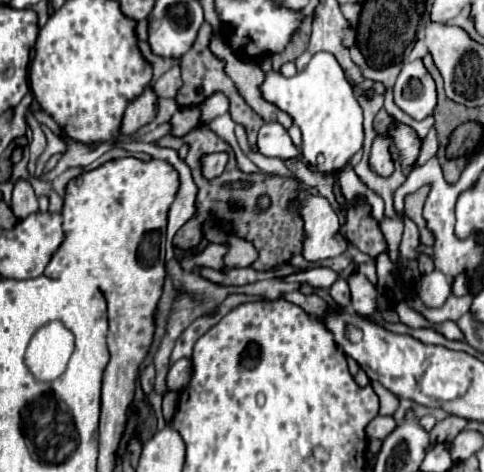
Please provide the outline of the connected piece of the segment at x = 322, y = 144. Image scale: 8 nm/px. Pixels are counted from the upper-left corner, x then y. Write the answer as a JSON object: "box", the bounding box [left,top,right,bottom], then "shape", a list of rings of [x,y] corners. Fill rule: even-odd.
{"box":[259,52,363,174],"shape":[[[319,52],[311,58],[307,68],[293,78],[275,74],[271,70],[271,60],[261,60],[259,66],[265,70],[265,82],[261,86],[263,98],[283,112],[287,112],[293,122],[301,128],[303,146],[301,156],[313,172],[337,174],[341,172],[355,152],[363,146],[363,114],[353,88],[347,82],[339,62],[329,52]]]}

